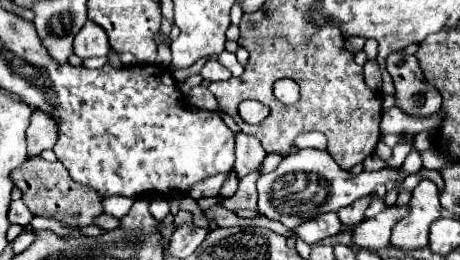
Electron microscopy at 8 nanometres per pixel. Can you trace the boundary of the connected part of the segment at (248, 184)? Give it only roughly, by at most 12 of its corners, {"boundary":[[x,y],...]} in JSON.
{"boundary":[[259,171],[243,177],[233,197],[219,197],[231,211],[258,211],[255,181]]}

